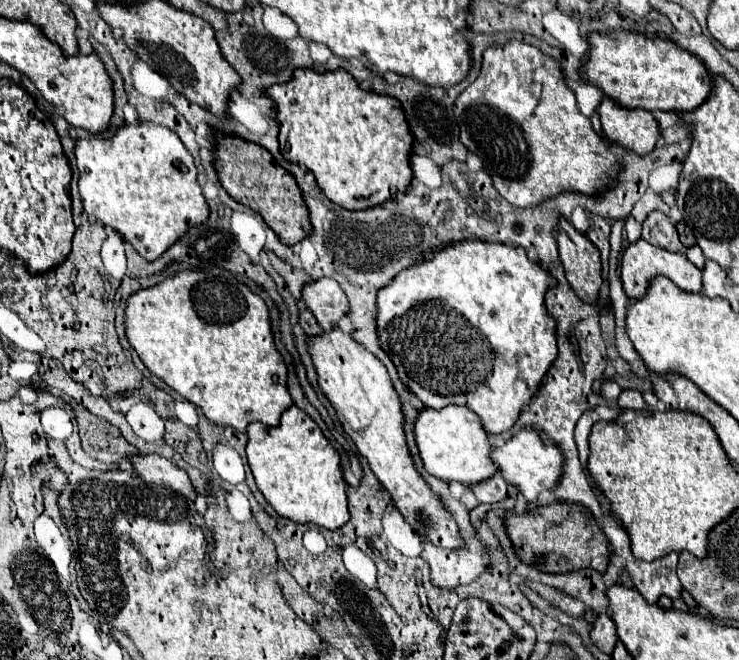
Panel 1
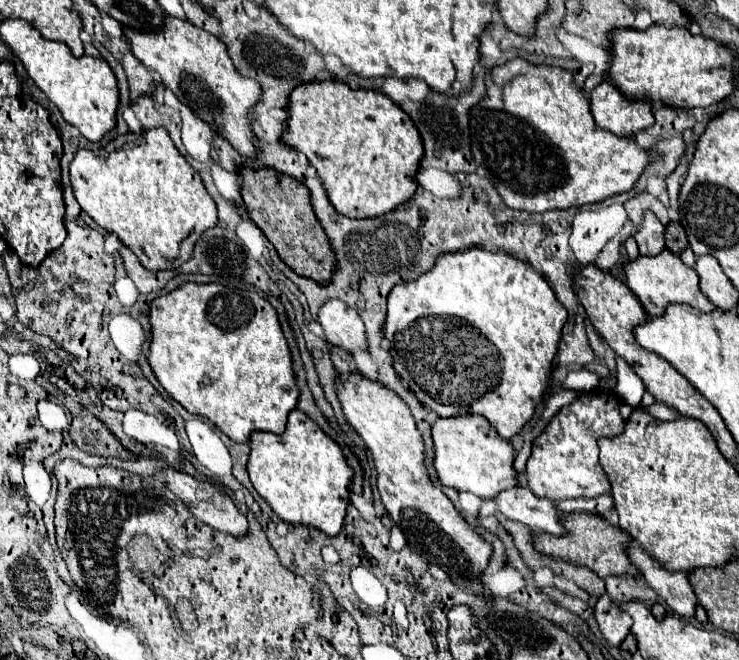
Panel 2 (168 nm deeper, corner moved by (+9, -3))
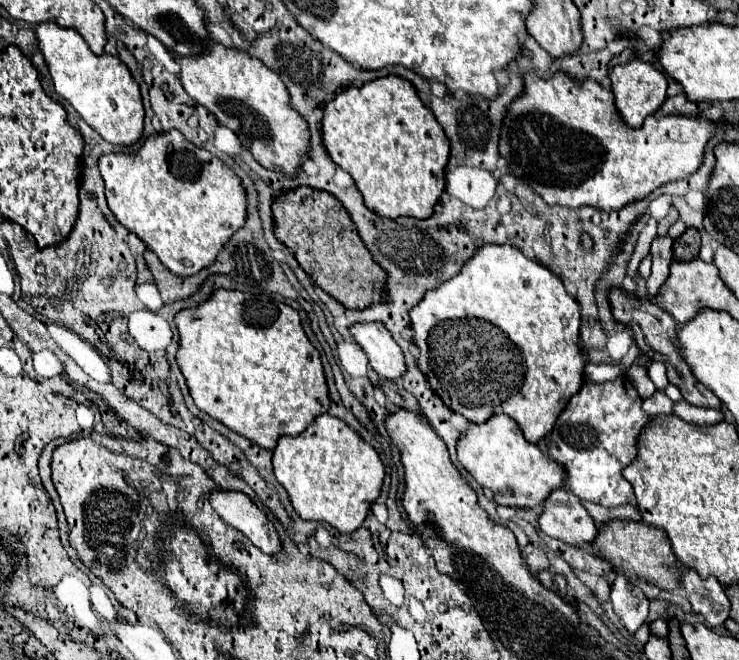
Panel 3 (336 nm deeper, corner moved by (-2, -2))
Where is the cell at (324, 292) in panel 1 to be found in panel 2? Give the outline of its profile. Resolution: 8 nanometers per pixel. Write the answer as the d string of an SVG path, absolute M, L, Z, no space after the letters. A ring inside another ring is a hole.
M327 300L317 314L317 322L325 330L325 340L347 352L365 350L365 326L357 312L341 300Z

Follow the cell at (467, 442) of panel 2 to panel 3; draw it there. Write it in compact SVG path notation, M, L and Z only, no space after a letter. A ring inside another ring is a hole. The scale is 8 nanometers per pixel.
M494 415L482 425L472 425L462 439L458 441L458 459L460 463L470 471L470 475L482 485L494 491L494 501L498 505L510 505L510 507L524 507L524 509L540 509L542 503L548 499L548 493L552 493L558 487L564 487L566 483L566 471L564 465L550 459L544 451L540 451L538 445L532 445L524 439L518 423L508 415Z

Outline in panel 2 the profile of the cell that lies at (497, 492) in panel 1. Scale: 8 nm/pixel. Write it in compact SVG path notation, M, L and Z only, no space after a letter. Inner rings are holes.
M517 484L509 490L503 490L493 498L493 502L497 504L497 510L501 514L529 526L535 532L549 532L555 536L565 534L565 530L559 524L555 502L537 500L525 484L523 486Z

